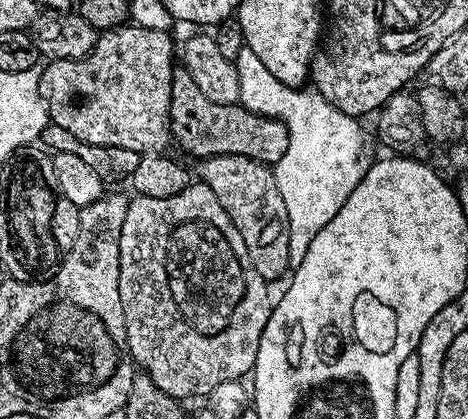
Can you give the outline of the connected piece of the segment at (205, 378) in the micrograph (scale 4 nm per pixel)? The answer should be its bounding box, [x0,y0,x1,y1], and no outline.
[119,180,273,400]

